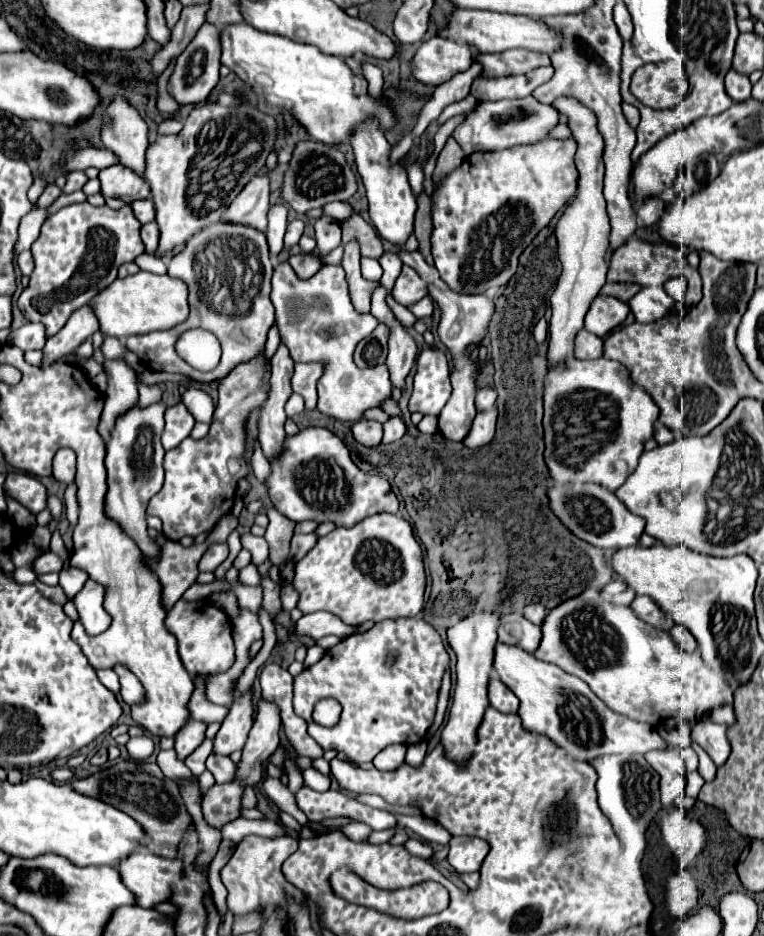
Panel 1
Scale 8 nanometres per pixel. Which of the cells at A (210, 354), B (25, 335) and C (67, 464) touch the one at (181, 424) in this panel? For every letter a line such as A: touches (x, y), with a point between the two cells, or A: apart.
A: apart
B: apart
C: apart

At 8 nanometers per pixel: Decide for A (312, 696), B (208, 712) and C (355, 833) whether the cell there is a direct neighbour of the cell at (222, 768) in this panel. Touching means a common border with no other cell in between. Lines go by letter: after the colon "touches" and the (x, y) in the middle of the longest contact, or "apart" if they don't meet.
A: apart
B: apart
C: apart

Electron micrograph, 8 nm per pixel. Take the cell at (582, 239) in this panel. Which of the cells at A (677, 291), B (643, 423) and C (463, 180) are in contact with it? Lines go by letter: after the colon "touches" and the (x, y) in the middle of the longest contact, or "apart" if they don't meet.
A: apart
B: touches (559, 362)
C: touches (576, 171)

